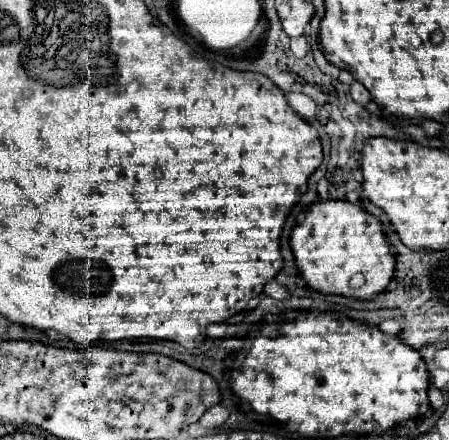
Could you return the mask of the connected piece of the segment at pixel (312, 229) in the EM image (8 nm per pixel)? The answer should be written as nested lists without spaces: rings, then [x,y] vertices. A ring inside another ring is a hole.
[[[319,201],[307,209],[305,221],[291,233],[297,269],[307,285],[323,295],[345,295],[371,301],[387,289],[395,275],[395,255],[377,217],[349,201]]]

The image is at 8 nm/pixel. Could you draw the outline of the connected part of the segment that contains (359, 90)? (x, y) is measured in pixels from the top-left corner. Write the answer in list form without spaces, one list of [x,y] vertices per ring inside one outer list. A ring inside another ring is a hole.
[[[353,79],[353,83],[351,83],[351,97],[353,97],[353,101],[357,101],[359,105],[367,105],[367,103],[371,101],[369,91],[367,91],[359,81],[355,81],[355,79]]]

